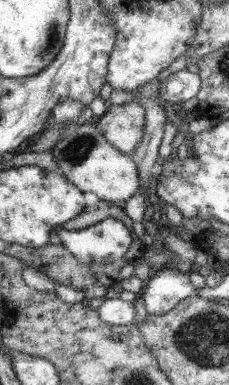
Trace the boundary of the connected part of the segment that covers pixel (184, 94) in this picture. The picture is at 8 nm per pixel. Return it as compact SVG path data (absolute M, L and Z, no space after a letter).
M186 68L169 75L162 81L160 95L175 106L197 97L202 89L200 73L189 72Z

